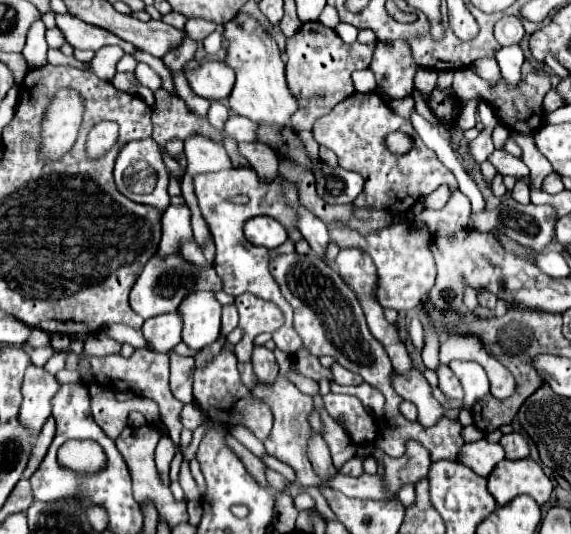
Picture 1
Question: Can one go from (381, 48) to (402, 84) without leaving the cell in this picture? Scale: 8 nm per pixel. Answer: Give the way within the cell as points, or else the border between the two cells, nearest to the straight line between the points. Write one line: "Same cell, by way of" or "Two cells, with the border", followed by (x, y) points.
Same cell, by way of (393, 79)

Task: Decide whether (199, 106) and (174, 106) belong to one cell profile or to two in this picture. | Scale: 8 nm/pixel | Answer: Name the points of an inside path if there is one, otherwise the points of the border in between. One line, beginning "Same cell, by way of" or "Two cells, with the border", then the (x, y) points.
Two cells, with the border (176, 95), (180, 97), (182, 101), (184, 101), (187, 110), (190, 111), (190, 113), (197, 115), (199, 118), (207, 119)

